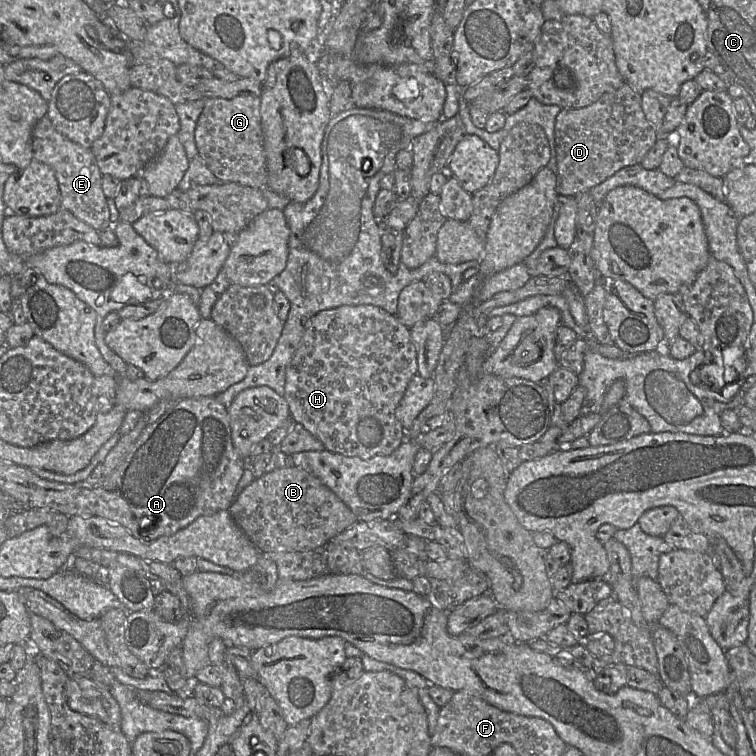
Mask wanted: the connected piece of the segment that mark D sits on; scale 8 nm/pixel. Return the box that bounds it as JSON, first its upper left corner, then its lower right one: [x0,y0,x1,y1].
[555,83,659,197]

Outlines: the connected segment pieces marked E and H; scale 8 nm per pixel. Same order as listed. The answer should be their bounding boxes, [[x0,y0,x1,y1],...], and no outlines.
[[32,115,111,231],[284,305,417,460]]

